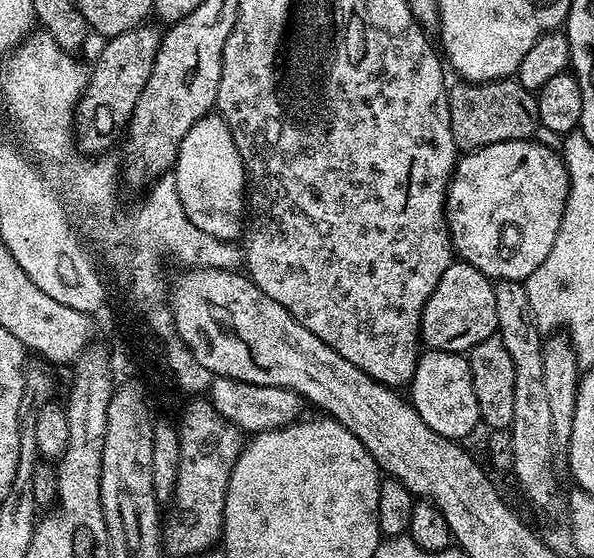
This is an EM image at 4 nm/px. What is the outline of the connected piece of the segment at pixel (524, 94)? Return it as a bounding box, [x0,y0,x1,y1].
[449,79,537,153]

